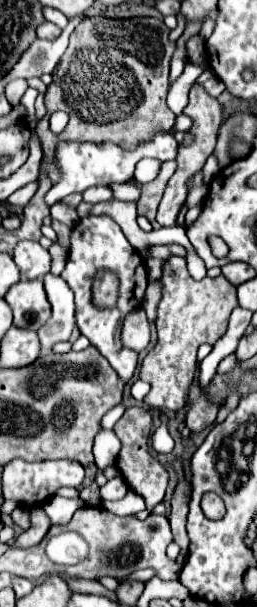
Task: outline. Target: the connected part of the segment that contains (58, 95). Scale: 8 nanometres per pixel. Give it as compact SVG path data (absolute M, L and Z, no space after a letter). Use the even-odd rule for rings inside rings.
M103 16L83 18L81 24L73 30L69 48L63 54L61 62L53 70L53 82L47 88L45 94L45 106L47 114L37 126L37 136L43 144L45 154L45 168L49 172L49 178L57 182L59 172L55 166L55 146L61 140L87 140L87 142L107 142L113 140L121 144L123 148L135 148L137 142L147 140L153 136L155 130L169 130L173 128L175 114L167 108L165 96L169 90L169 60L175 52L175 44L169 42L169 28L163 24L163 20L157 18L125 18L125 20L111 20ZM57 110L63 110L69 114L69 124L61 134L53 134L49 128L49 116Z

